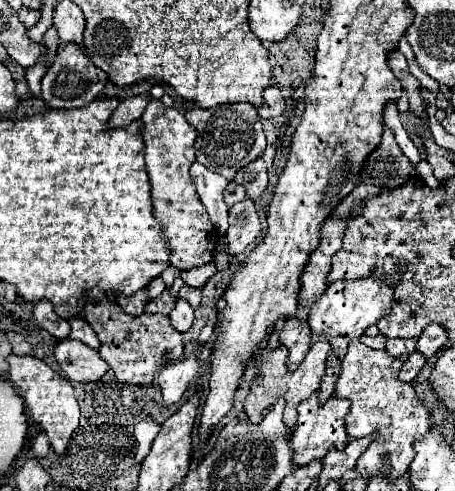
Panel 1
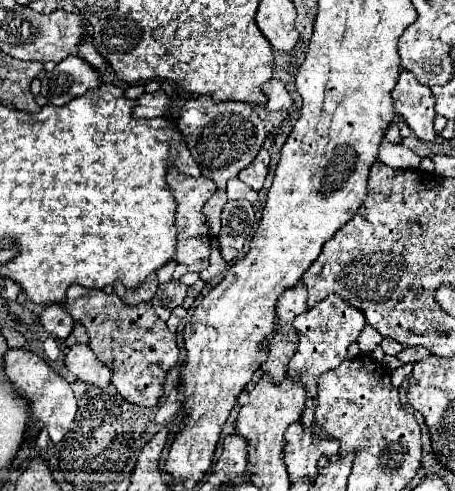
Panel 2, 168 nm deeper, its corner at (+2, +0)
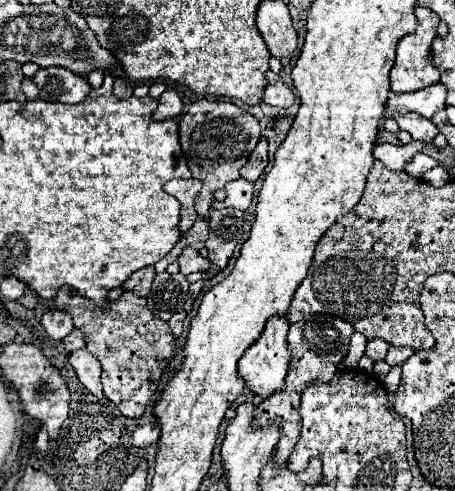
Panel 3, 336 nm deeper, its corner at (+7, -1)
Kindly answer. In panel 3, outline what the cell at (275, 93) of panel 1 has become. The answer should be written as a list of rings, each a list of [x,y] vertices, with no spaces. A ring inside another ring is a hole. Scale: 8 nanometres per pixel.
[[[272,70],[266,72],[268,78],[268,86],[264,90],[264,104],[276,106],[276,108],[290,108],[294,104],[294,94],[292,90],[282,82],[282,78],[278,74],[274,74]]]

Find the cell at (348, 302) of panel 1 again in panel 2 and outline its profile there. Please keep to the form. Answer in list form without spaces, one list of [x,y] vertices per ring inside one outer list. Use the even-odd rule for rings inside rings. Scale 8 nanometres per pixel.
[[[329,295],[309,311],[297,315],[293,321],[293,327],[299,333],[299,347],[289,363],[289,375],[301,375],[301,381],[307,387],[307,403],[301,415],[301,423],[303,427],[311,427],[313,411],[317,407],[317,401],[315,401],[317,385],[311,385],[311,383],[317,383],[325,371],[333,371],[339,367],[339,363],[347,355],[349,345],[357,341],[361,329],[365,327],[365,315],[361,309],[353,307],[349,301],[341,299],[339,295]]]

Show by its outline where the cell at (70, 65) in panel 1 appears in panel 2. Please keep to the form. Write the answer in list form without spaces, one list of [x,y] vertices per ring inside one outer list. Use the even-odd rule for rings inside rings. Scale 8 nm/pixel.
[[[71,55],[57,63],[55,69],[41,79],[41,95],[51,105],[67,105],[97,85],[99,73],[93,71],[85,59]]]

